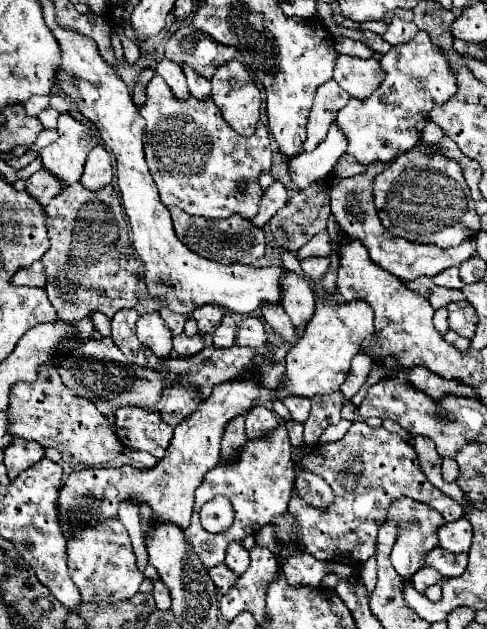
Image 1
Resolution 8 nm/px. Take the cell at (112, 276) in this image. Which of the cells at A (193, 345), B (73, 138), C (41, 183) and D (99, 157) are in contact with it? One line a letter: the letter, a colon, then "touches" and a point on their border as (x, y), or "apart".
A: apart
B: touches (71, 185)
C: touches (53, 197)
D: touches (95, 190)

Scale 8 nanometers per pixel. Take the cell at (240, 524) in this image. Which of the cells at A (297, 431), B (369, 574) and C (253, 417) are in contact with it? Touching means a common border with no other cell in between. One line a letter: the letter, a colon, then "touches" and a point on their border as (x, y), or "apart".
A: touches (287, 436)
B: apart
C: touches (266, 436)

